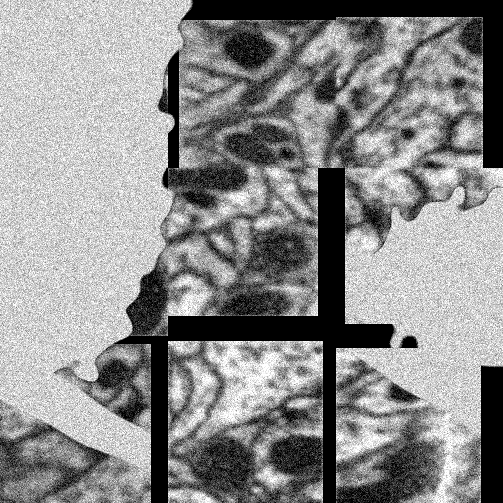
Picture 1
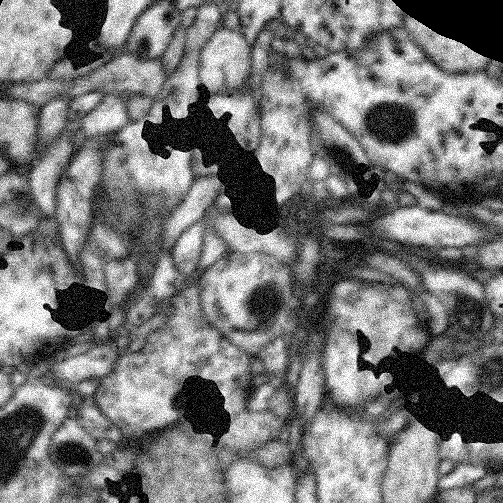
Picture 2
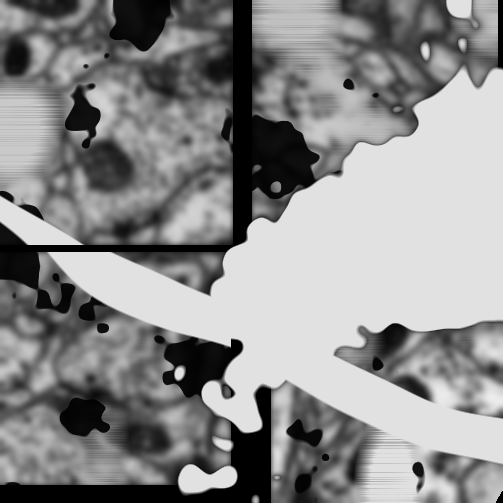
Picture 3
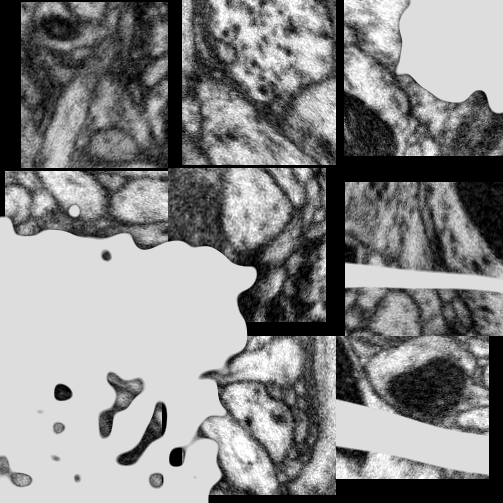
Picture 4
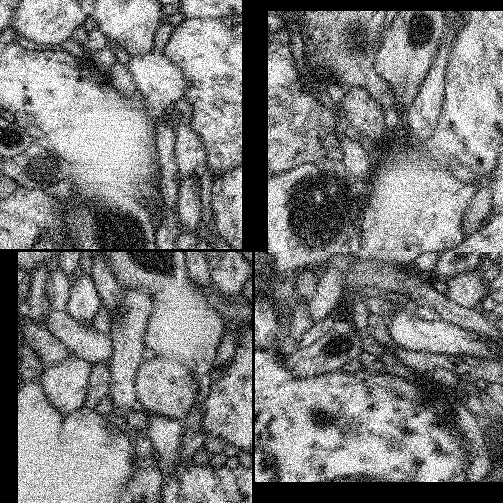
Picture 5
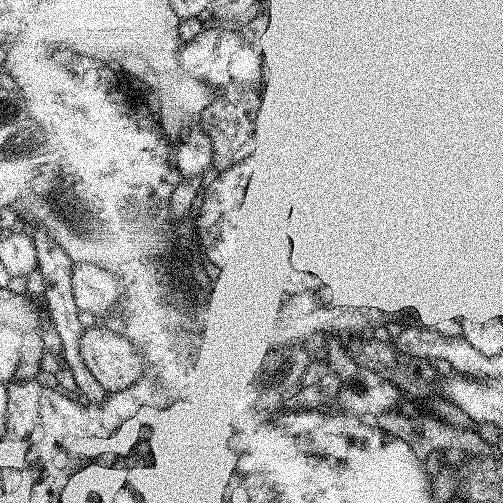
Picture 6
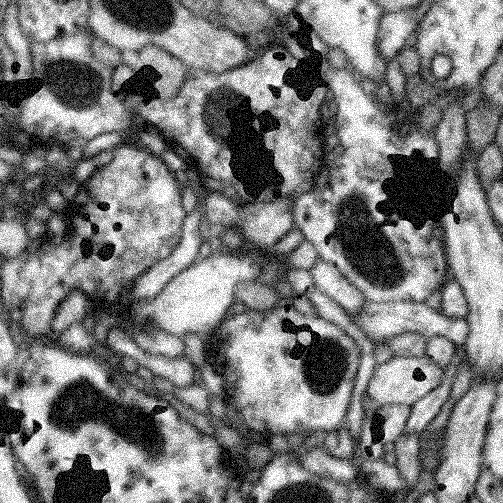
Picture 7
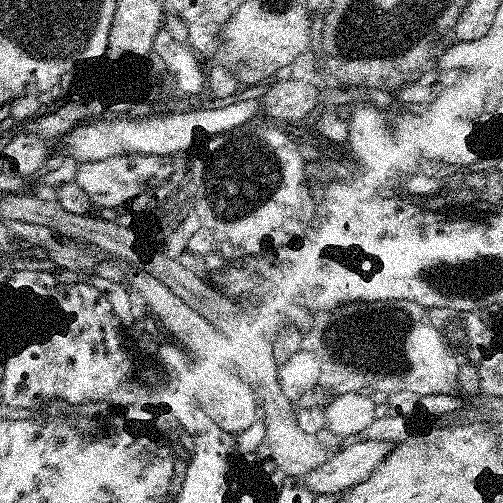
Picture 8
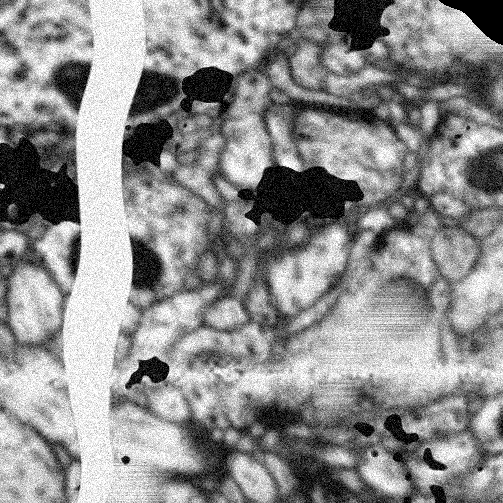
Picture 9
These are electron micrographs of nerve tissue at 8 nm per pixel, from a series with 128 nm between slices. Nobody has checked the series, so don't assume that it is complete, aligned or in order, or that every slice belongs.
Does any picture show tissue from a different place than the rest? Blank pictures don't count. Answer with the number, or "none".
1

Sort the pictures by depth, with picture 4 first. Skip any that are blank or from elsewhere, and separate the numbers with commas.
4, 8, 6, 5, 2, 3, 9, 7

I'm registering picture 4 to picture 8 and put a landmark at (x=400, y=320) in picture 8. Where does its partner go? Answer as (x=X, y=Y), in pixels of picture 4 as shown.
(x=394, y=383)

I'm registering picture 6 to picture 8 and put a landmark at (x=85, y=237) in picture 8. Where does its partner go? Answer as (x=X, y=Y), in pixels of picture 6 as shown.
(x=388, y=369)

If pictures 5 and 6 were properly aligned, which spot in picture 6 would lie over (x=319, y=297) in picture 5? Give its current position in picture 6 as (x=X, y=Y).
(x=327, y=345)

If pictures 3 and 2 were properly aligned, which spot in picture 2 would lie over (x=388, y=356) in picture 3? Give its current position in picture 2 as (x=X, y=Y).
(x=343, y=139)

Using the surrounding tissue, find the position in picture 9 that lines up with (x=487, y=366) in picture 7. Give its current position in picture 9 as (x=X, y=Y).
(x=36, y=406)

